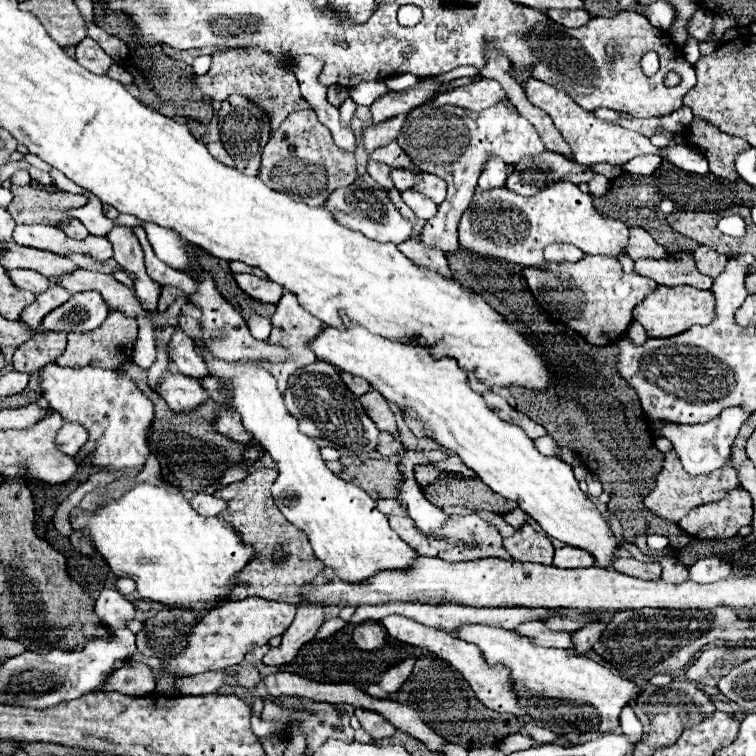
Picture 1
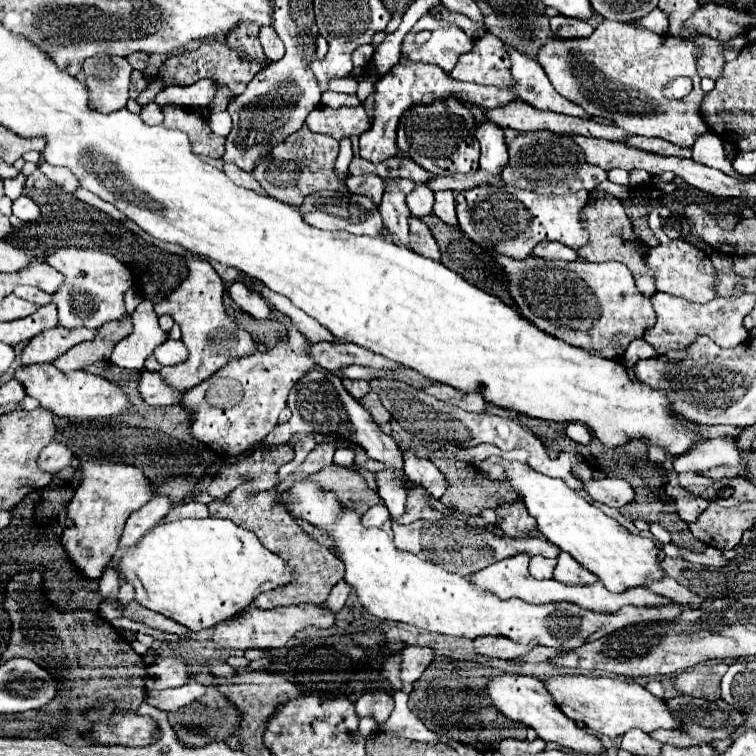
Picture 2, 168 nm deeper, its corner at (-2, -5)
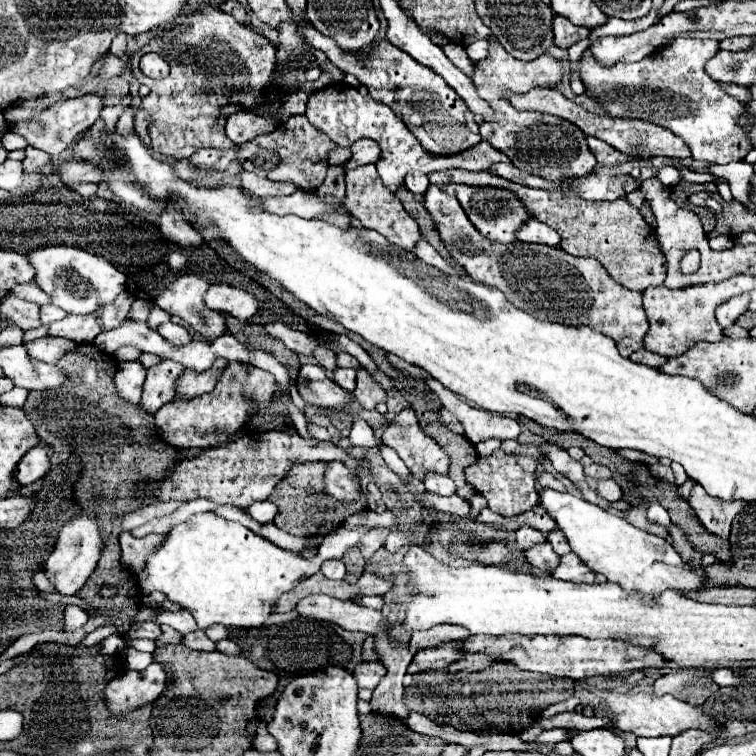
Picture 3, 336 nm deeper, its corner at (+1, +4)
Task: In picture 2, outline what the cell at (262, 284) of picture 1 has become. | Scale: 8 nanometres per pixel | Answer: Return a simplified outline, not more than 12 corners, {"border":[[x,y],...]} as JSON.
{"border":[[242,281],[228,287],[230,299],[250,317],[268,319],[268,303]]}

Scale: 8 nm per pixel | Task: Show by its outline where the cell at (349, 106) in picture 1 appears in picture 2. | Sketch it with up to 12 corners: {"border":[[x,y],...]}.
{"border":[[350,139],[340,141],[340,155],[336,159],[336,177],[348,177],[352,161]]}

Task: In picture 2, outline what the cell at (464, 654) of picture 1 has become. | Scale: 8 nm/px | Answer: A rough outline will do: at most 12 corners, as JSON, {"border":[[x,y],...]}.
{"border":[[498,675],[486,693],[544,741],[598,755],[604,745],[562,713],[544,681]]}

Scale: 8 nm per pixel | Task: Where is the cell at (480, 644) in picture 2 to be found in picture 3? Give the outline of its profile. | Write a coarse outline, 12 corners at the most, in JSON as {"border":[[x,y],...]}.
{"border":[[457,642],[415,654],[407,672],[447,668],[459,660]]}

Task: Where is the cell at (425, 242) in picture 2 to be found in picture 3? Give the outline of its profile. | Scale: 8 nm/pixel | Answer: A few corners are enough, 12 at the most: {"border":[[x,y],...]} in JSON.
{"border":[[423,236],[417,240],[413,254],[423,262],[455,274],[451,266]]}

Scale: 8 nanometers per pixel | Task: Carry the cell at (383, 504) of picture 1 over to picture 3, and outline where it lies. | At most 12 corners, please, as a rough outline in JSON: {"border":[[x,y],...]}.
{"border":[[201,512],[145,560],[199,628],[261,626],[275,600],[369,528],[305,560]]}

